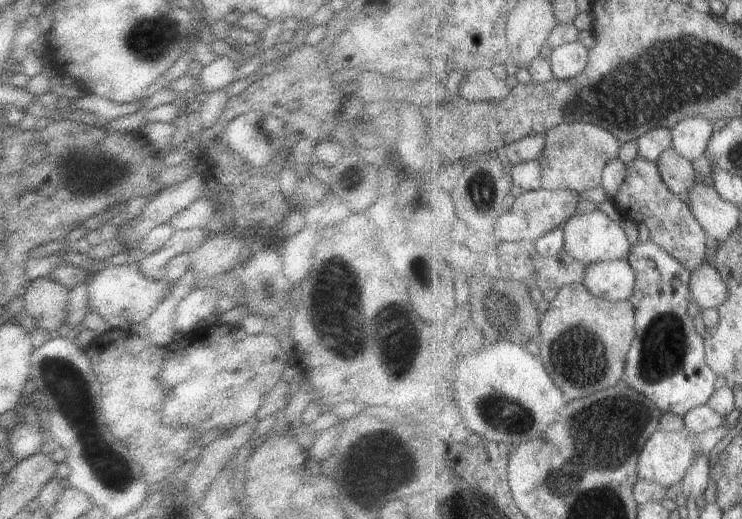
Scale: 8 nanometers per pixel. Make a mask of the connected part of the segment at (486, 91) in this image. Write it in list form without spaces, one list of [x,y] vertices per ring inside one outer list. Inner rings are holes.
[[[476,69],[467,73],[460,87],[450,87],[469,102],[501,102],[512,92],[509,84],[497,78],[490,69]]]

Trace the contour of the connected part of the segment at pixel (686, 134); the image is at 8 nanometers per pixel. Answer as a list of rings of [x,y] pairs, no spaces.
[[[701,116],[681,120],[673,129],[672,148],[687,160],[697,160],[705,154],[713,133],[713,124]]]

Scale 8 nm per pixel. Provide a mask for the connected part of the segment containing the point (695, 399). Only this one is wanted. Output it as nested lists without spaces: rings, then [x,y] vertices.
[[[639,240],[635,243],[628,261],[635,268],[638,277],[637,288],[630,298],[635,308],[636,338],[635,344],[631,346],[631,356],[627,356],[627,372],[623,374],[622,383],[643,392],[649,400],[653,400],[659,406],[662,413],[684,416],[695,406],[708,403],[716,392],[715,378],[717,378],[714,369],[707,364],[705,336],[697,332],[694,318],[691,318],[687,312],[691,296],[692,273],[675,256],[667,254],[667,250],[663,250],[653,240],[648,242]]]

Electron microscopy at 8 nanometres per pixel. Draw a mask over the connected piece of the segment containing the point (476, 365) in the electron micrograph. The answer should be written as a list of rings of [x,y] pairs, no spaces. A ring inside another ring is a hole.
[[[495,342],[491,348],[483,348],[477,354],[461,358],[461,364],[455,364],[455,374],[457,378],[453,382],[453,390],[467,428],[471,433],[477,433],[482,439],[491,442],[513,444],[517,447],[523,442],[539,440],[555,424],[555,418],[565,404],[563,390],[549,376],[545,364],[537,356],[529,354],[525,346],[515,342]]]

